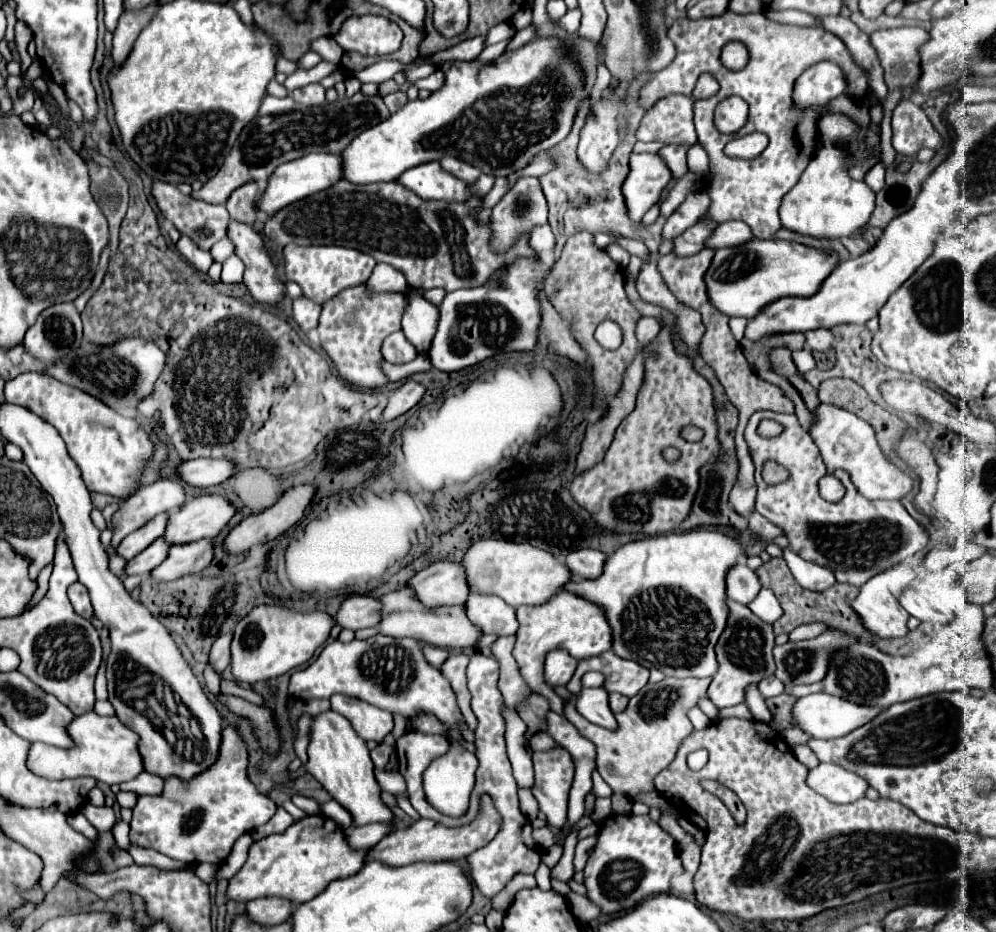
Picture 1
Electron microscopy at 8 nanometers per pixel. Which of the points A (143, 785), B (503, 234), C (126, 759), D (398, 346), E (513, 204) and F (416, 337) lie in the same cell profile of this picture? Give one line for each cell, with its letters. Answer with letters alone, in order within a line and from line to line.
A
B E
C
D
F

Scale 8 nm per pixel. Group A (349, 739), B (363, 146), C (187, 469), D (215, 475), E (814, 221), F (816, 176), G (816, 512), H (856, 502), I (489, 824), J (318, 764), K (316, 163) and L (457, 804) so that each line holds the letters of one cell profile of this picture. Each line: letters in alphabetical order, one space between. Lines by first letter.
A J
B
C D
E F
G H
I
K
L

